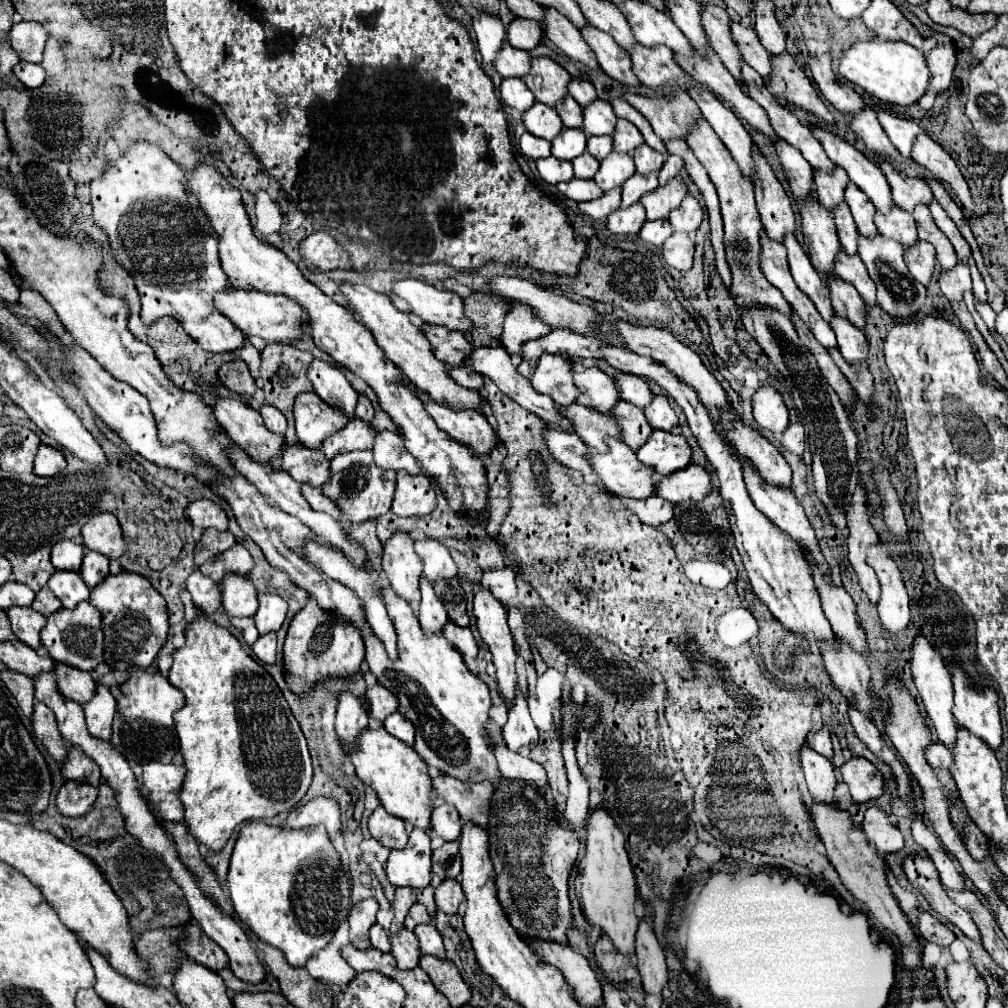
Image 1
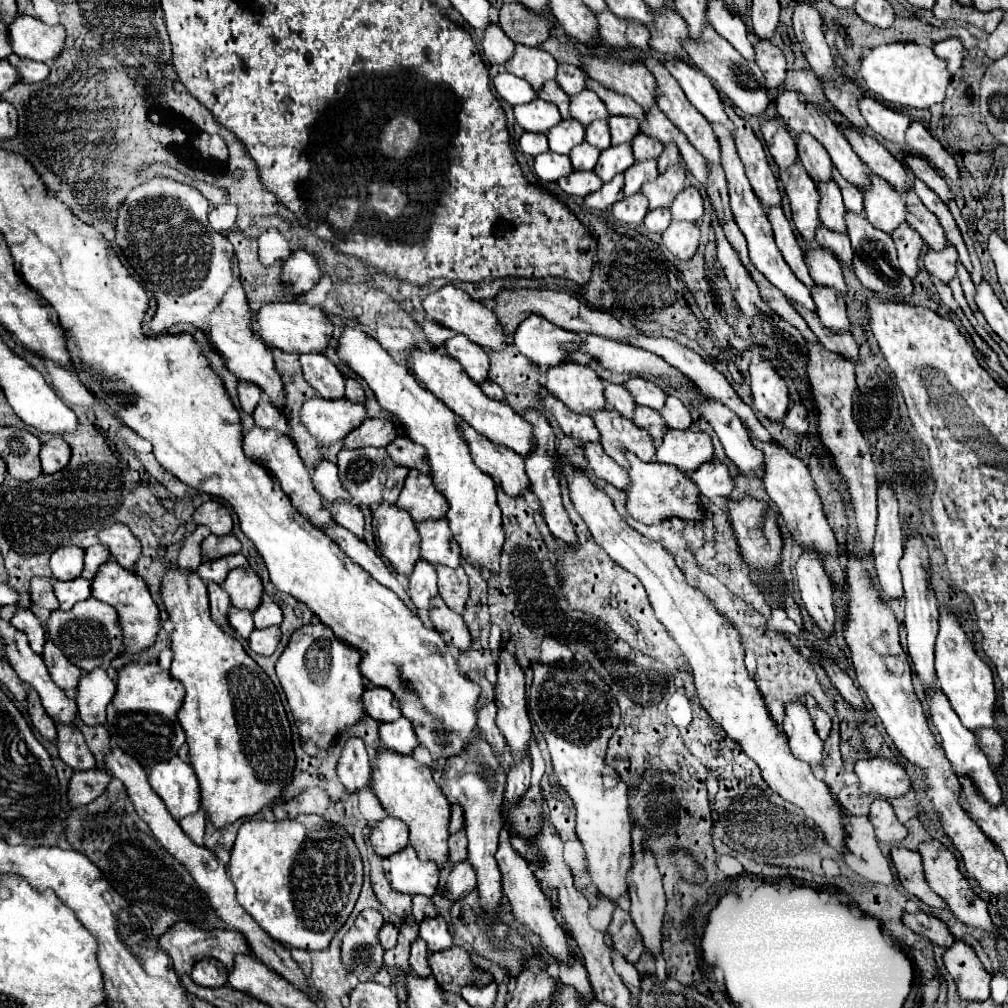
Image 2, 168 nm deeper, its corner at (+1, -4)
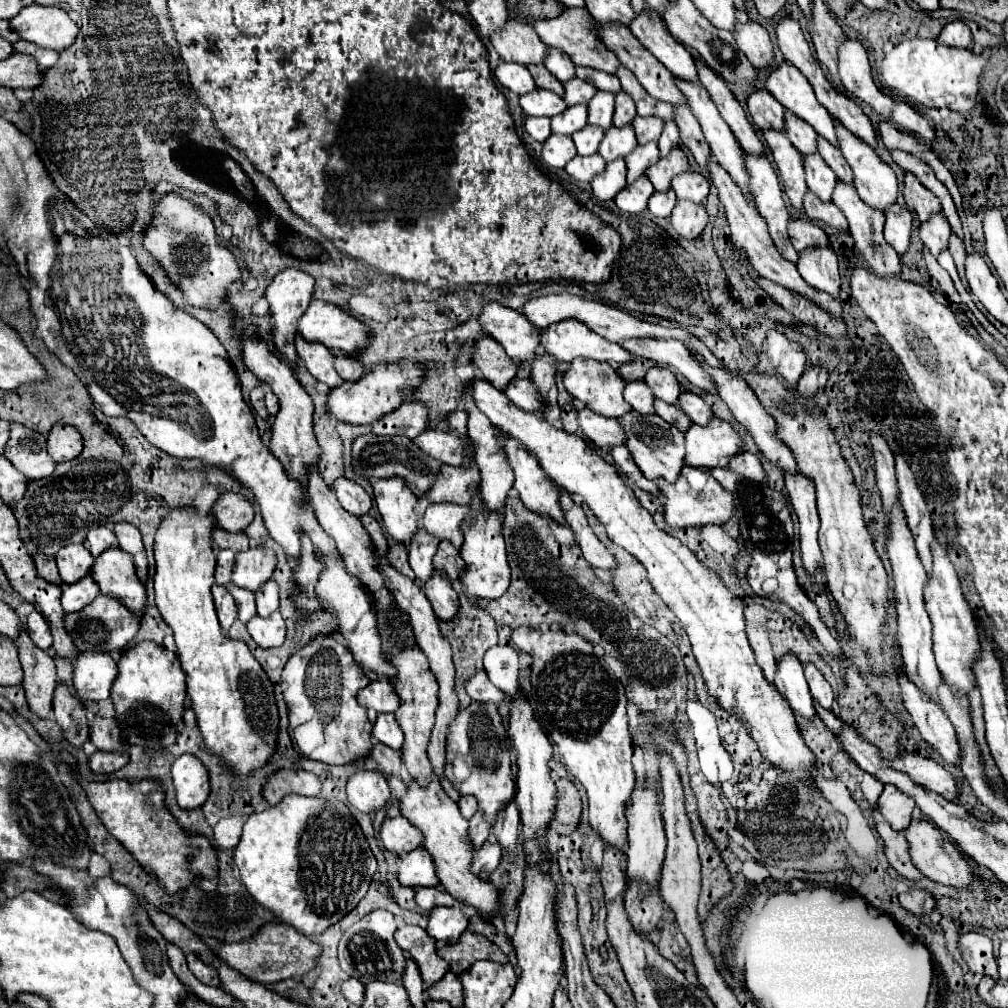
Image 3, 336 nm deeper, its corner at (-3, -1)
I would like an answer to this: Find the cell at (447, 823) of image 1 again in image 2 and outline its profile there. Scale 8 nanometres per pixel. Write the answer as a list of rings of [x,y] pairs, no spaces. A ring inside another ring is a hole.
[[[459,804],[451,806],[451,820],[449,820],[449,832],[455,834],[463,828],[463,810],[459,808]]]

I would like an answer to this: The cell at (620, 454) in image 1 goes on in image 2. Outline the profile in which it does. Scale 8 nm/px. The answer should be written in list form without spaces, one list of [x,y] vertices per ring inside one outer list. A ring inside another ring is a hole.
[[[623,450],[623,454],[627,456],[627,460],[631,464],[631,468],[627,470],[629,484],[625,488],[627,512],[635,520],[641,520],[645,524],[657,524],[671,516],[685,518],[685,520],[703,518],[703,510],[699,506],[699,492],[695,492],[695,488],[691,488],[691,480],[687,480],[687,476],[683,472],[679,472],[667,464],[643,462],[633,452],[627,452],[627,450]]]

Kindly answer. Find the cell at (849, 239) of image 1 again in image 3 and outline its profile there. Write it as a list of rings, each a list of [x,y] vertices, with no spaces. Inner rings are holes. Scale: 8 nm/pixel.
[[[811,153],[803,157],[803,167],[805,167],[805,177],[807,177],[807,187],[817,193],[823,201],[831,201],[831,193],[835,189],[837,177],[831,171],[831,167],[823,161],[819,153]]]

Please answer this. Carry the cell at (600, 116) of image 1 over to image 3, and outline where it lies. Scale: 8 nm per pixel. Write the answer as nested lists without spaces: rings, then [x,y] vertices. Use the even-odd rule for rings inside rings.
[[[577,77],[565,81],[563,87],[565,87],[563,99],[567,101],[567,105],[577,105],[577,103],[587,105],[587,101],[589,101],[589,99],[595,95],[595,91],[597,91],[591,83],[581,81],[581,79],[577,79]]]

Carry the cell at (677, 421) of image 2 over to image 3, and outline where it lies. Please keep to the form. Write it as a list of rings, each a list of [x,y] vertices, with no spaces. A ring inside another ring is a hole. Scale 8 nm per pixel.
[[[687,391],[687,393],[683,393],[679,397],[679,407],[691,417],[693,423],[697,423],[701,427],[707,425],[709,419],[711,419],[711,415],[713,415],[711,407],[703,401],[703,397],[697,395],[697,393],[691,393],[691,391]]]

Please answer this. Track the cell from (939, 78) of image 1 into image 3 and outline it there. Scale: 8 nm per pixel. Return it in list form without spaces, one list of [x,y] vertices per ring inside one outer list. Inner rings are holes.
[[[951,21],[943,27],[939,39],[951,47],[971,47],[971,29],[963,21]]]

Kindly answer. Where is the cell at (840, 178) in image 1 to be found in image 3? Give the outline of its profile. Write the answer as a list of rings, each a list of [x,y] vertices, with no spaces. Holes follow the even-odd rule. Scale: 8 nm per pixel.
[[[785,111],[783,113],[783,127],[787,131],[787,137],[789,141],[803,153],[803,155],[809,155],[809,153],[815,153],[817,151],[817,145],[815,145],[815,129],[803,121],[801,117],[797,117],[795,113],[791,111]]]

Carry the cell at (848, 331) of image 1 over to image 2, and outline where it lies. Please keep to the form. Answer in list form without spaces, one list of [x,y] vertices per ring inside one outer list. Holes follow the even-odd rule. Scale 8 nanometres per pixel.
[[[815,286],[815,292],[811,292],[815,304],[817,304],[817,314],[825,328],[829,328],[835,334],[845,334],[851,332],[851,322],[847,318],[845,310],[845,300],[839,296],[839,292],[831,292],[831,288],[819,288]]]

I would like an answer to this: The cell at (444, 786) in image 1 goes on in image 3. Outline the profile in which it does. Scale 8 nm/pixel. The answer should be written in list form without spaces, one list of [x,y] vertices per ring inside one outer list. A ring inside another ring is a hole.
[[[569,779],[561,781],[565,781],[565,787],[557,789],[557,809],[555,819],[551,823],[551,831],[557,835],[571,835],[579,827],[581,797],[577,787]]]

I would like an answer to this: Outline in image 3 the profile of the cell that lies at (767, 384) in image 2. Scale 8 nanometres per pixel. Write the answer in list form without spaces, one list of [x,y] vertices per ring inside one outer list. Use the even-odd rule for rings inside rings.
[[[775,329],[767,331],[767,357],[787,385],[795,385],[805,371],[803,347]]]

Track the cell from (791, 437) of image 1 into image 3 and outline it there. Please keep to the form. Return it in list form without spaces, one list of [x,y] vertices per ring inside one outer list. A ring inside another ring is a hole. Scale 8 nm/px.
[[[811,365],[811,367],[801,375],[801,379],[799,379],[799,383],[797,383],[797,389],[799,389],[799,393],[801,393],[803,397],[809,399],[813,393],[823,391],[827,377],[829,377],[829,373],[827,373],[827,369],[825,369],[823,365]]]

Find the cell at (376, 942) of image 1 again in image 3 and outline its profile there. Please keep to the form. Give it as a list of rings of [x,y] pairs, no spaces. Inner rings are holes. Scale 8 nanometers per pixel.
[[[401,925],[395,933],[397,945],[411,957],[421,973],[425,985],[435,985],[449,971],[449,963],[437,955],[436,941],[417,925]]]

